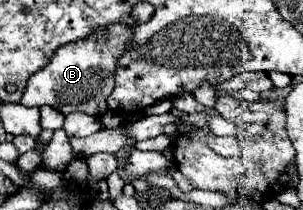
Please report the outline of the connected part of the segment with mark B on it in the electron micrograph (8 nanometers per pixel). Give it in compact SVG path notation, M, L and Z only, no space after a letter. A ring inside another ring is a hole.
M110 23L110 27L94 29L92 35L86 39L66 43L66 47L60 47L42 71L36 71L28 79L28 87L20 103L26 107L52 105L64 115L72 111L84 111L90 115L106 113L106 99L114 89L118 59L124 55L126 47L130 47L130 39L134 39L134 31L130 31L130 25Z

